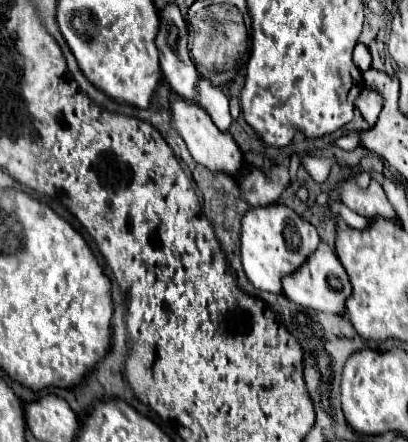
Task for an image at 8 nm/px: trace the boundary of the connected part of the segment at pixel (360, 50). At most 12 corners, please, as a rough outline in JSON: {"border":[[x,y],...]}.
{"border":[[363,42],[353,50],[353,62],[361,72],[371,68],[371,52]]}

